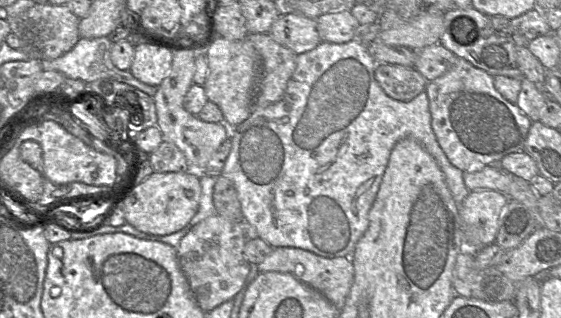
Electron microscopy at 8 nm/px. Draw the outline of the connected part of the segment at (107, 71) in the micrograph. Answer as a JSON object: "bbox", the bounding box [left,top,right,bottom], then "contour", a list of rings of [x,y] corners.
{"bbox":[41,37,157,97],"contour":[[[108,37],[80,38],[76,45],[54,60],[41,60],[42,70],[57,71],[65,75],[66,78],[79,79],[85,83],[92,83],[101,78],[113,79],[121,83],[136,87],[147,95],[154,97],[157,87],[149,86],[136,79],[129,70],[120,70],[110,58],[112,42]]]}

